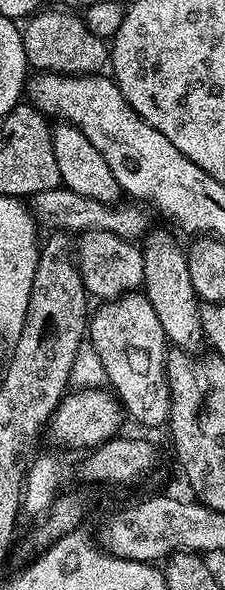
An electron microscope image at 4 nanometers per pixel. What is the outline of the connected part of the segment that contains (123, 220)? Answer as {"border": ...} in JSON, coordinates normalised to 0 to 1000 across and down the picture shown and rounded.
{"border":[[[284,315],[244,322],[191,322],[138,336],[147,371],[164,375],[187,388],[249,388],[249,392],[293,397],[356,397],[400,390],[458,390],[578,410],[622,408],[653,393],[653,385],[644,386],[644,366],[604,351],[622,353],[591,342],[462,346],[436,339],[387,336],[369,329],[333,329],[311,319]]]}

